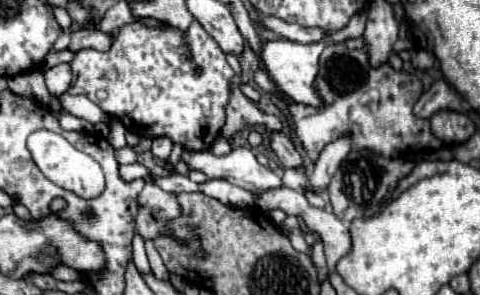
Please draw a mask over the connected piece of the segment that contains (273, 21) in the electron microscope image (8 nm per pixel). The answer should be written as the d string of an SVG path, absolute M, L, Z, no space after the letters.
M274 16L264 18L264 26L268 30L276 32L278 36L286 38L286 40L294 40L294 42L300 42L300 44L314 44L314 42L320 42L328 36L322 28L304 28L304 26L298 26L298 24L288 24L288 22L278 20Z

